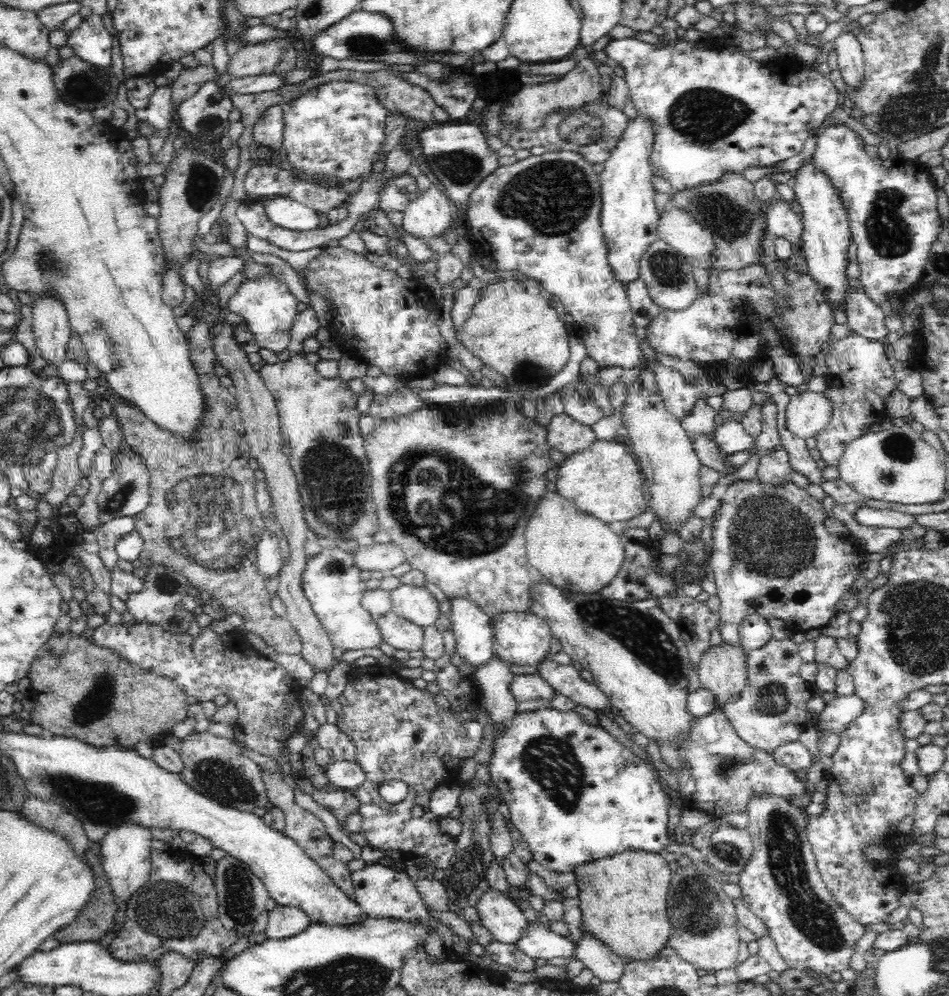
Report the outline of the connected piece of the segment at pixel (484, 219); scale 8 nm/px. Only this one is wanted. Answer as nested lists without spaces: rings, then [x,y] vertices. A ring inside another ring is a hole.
[[[547,151],[542,156],[528,156],[524,160],[518,160],[510,165],[499,166],[493,173],[490,173],[478,186],[471,192],[469,204],[466,208],[464,226],[467,228],[466,236],[472,242],[472,248],[480,256],[492,256],[496,260],[497,268],[500,270],[520,270],[528,274],[525,278],[534,278],[542,284],[544,290],[550,294],[560,296],[558,304],[564,304],[566,313],[572,314],[576,320],[578,328],[575,335],[580,337],[586,347],[587,356],[598,363],[599,368],[620,367],[620,368],[641,368],[648,369],[646,356],[640,349],[639,338],[636,337],[636,326],[633,321],[631,304],[628,301],[627,287],[614,276],[613,268],[610,268],[607,260],[606,239],[601,229],[601,175],[594,172],[593,165],[587,162],[578,152],[550,152]]]

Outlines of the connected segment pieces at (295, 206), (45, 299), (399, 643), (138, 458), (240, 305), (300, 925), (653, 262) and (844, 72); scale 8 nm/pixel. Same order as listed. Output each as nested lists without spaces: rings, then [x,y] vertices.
[[[272,196],[263,202],[272,224],[286,230],[314,230],[324,224],[323,217],[305,204],[290,197]]]
[[[43,294],[34,302],[31,312],[36,348],[47,366],[58,366],[67,359],[66,346],[72,331],[65,303],[53,294]]]
[[[394,611],[376,620],[382,641],[394,649],[408,652],[419,651],[424,645],[424,627],[418,627],[409,620],[398,616]]]
[[[124,445],[115,455],[112,474],[104,480],[97,500],[99,505],[99,523],[105,524],[119,517],[136,517],[150,503],[150,473],[142,464],[142,455],[134,454]]]
[[[271,272],[265,279],[244,281],[238,292],[227,302],[227,310],[240,314],[260,348],[268,348],[284,356],[290,342],[290,328],[298,310],[298,298],[290,292],[279,272]]]
[[[278,905],[269,912],[264,932],[268,939],[286,939],[296,936],[310,925],[310,917],[302,909]]]
[[[658,239],[646,248],[646,252],[643,252],[639,264],[639,278],[645,282],[648,295],[654,303],[661,308],[682,310],[694,303],[695,297],[698,296],[694,266],[693,260],[680,254],[666,241]]]
[[[844,32],[829,47],[838,55],[838,69],[846,85],[858,89],[863,84],[863,49],[851,32]]]

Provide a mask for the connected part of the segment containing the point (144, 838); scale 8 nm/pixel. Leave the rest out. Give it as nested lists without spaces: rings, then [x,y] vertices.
[[[125,821],[122,824],[115,825],[102,837],[101,845],[101,863],[105,872],[107,881],[110,883],[116,901],[124,904],[130,900],[134,892],[138,892],[140,886],[144,886],[151,874],[151,840],[153,834],[149,827],[137,825],[133,822]]]

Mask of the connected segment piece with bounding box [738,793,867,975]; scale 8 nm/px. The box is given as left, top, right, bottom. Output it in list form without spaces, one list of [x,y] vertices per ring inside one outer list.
[[[752,793],[747,802],[747,813],[752,852],[742,872],[738,872],[738,886],[741,888],[746,908],[766,925],[766,936],[774,940],[774,952],[778,952],[778,956],[781,956],[794,972],[808,973],[808,970],[812,970],[830,975],[850,968],[850,958],[855,953],[854,946],[866,932],[867,926],[856,922],[833,899],[833,894],[824,883],[807,837],[809,815],[801,805],[770,793]]]

